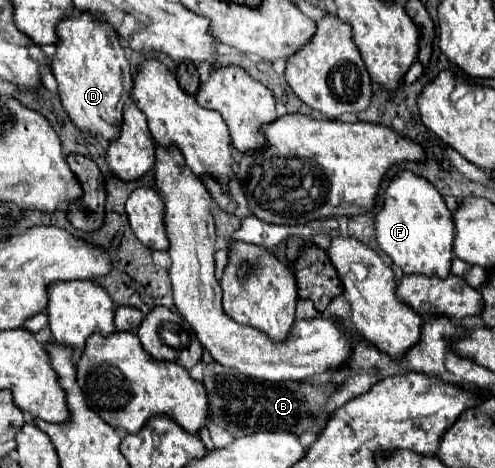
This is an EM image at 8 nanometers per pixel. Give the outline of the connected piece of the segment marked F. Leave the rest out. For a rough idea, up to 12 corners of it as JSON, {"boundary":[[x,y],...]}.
{"boundary":[[401,170],[375,216],[405,274],[449,276],[453,214]]}

